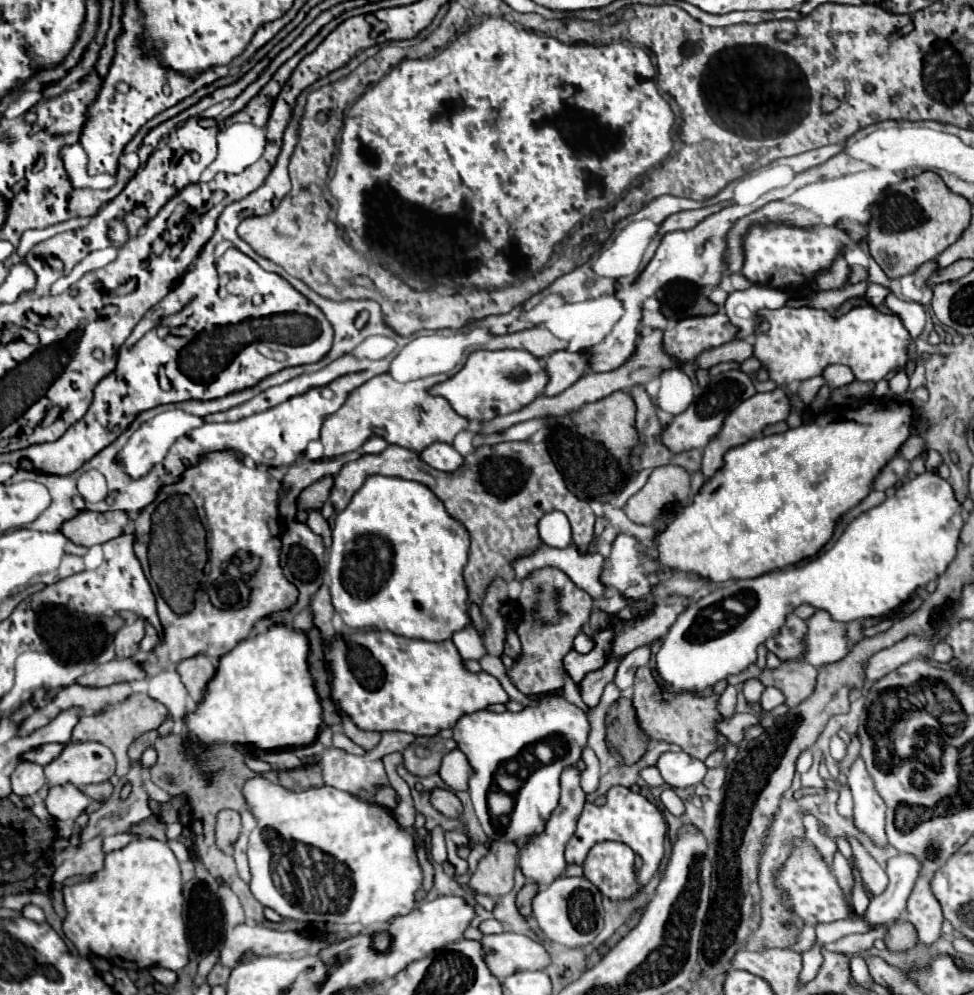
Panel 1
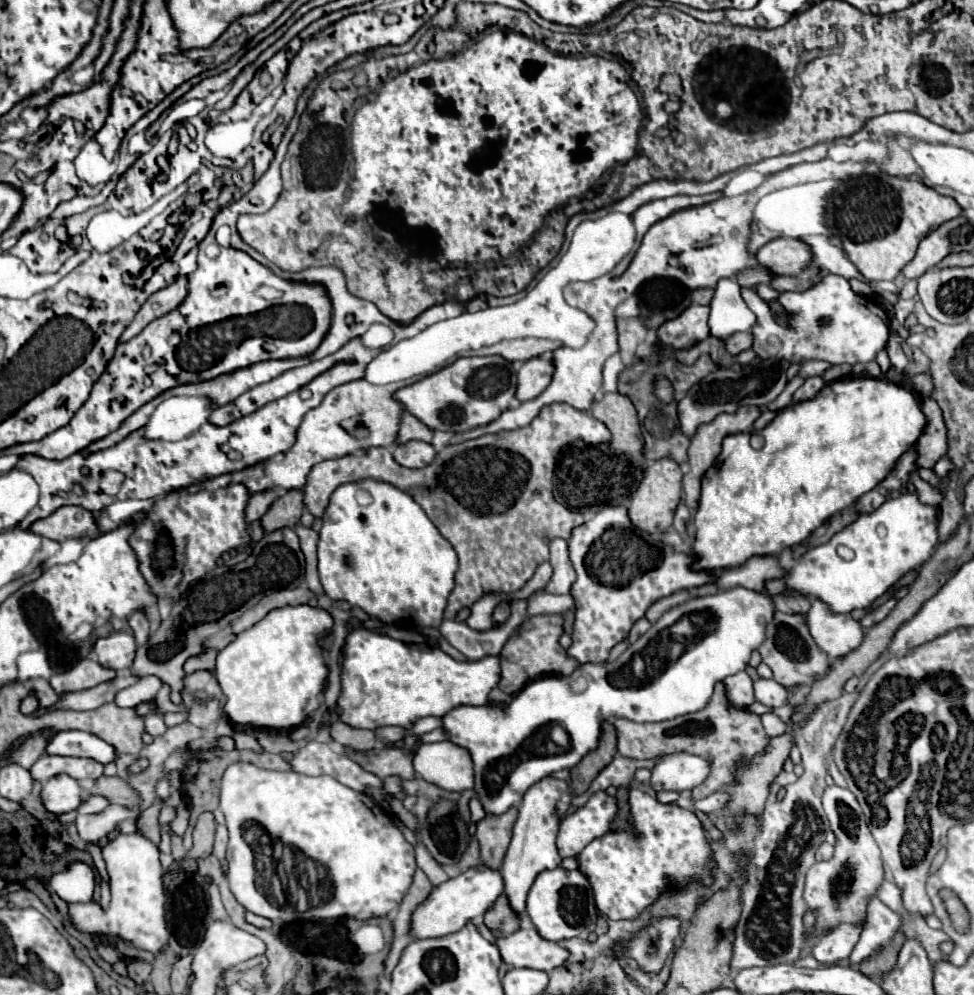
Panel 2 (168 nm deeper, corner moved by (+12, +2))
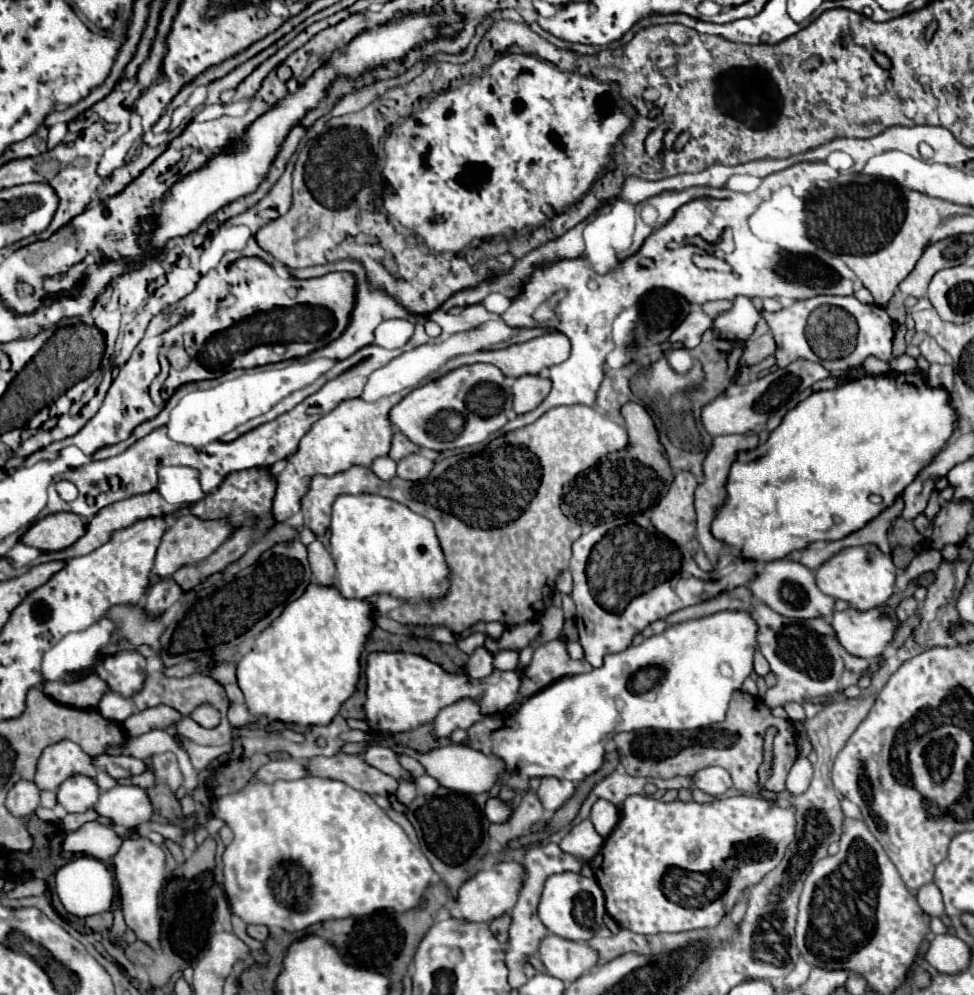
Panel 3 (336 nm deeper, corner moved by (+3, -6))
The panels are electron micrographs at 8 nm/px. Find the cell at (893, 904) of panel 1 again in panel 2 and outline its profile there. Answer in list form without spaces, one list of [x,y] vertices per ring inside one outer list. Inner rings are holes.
[[[864,922],[862,924],[838,924],[838,928],[832,928],[830,932],[826,932],[820,938],[820,942],[812,948],[814,958],[822,964],[834,964],[834,962],[848,958],[862,930],[864,930]]]

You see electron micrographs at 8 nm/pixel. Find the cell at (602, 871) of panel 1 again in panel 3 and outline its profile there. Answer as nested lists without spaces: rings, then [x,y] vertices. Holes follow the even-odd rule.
[[[629,796],[623,802],[615,830],[605,840],[601,852],[589,862],[599,886],[605,892],[607,912],[621,928],[637,934],[685,932],[697,928],[715,928],[731,912],[741,892],[757,884],[771,872],[795,838],[795,808],[779,806],[757,796],[717,798],[707,804],[699,802],[661,802],[649,796]],[[669,868],[669,884],[663,882]],[[675,868],[687,872],[673,872]]]

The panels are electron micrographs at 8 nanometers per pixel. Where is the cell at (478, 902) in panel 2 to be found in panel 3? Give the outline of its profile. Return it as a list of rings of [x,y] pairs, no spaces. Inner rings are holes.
[[[499,862],[493,870],[477,872],[469,882],[465,882],[459,890],[459,900],[453,904],[449,914],[453,918],[465,918],[469,922],[491,922],[497,916],[503,916],[515,906],[519,898],[519,888],[523,886],[525,868],[519,862]]]

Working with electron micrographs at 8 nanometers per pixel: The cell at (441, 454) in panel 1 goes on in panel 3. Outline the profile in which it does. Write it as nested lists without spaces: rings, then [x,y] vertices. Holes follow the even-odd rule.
[[[411,454],[407,458],[403,458],[399,464],[397,464],[397,476],[403,478],[403,480],[423,480],[427,478],[427,474],[431,472],[433,468],[433,462],[419,456],[419,454]]]

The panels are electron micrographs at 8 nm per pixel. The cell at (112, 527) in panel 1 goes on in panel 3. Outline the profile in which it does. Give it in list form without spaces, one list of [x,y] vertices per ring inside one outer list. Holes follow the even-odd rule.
[[[57,512],[37,520],[23,536],[23,544],[31,544],[43,552],[57,552],[71,546],[85,534],[85,522],[71,512]]]

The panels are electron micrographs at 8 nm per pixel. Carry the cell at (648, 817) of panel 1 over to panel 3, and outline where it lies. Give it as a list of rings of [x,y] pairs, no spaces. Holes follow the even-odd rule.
[[[583,820],[581,824],[569,830],[569,834],[559,842],[559,846],[567,854],[579,856],[583,860],[591,860],[603,846],[603,838],[595,832],[591,820]]]

